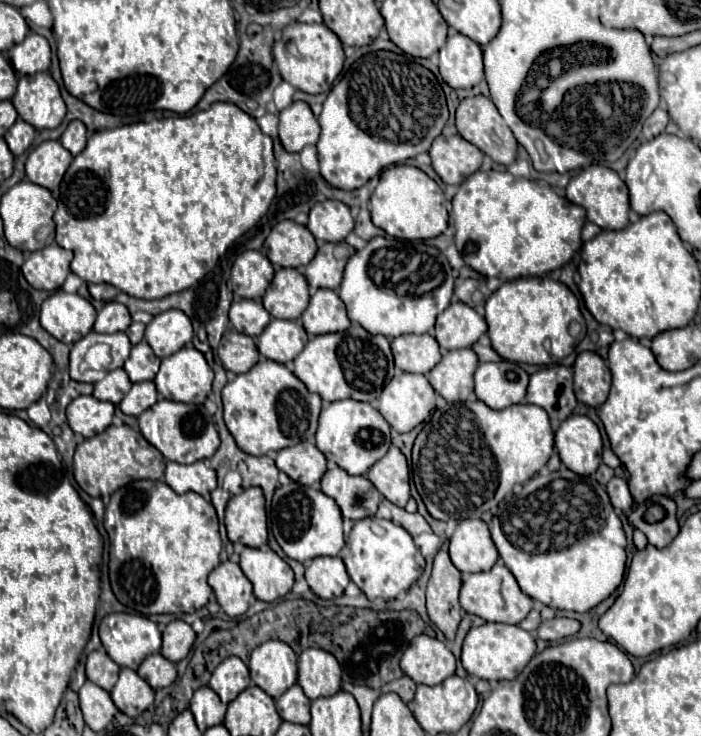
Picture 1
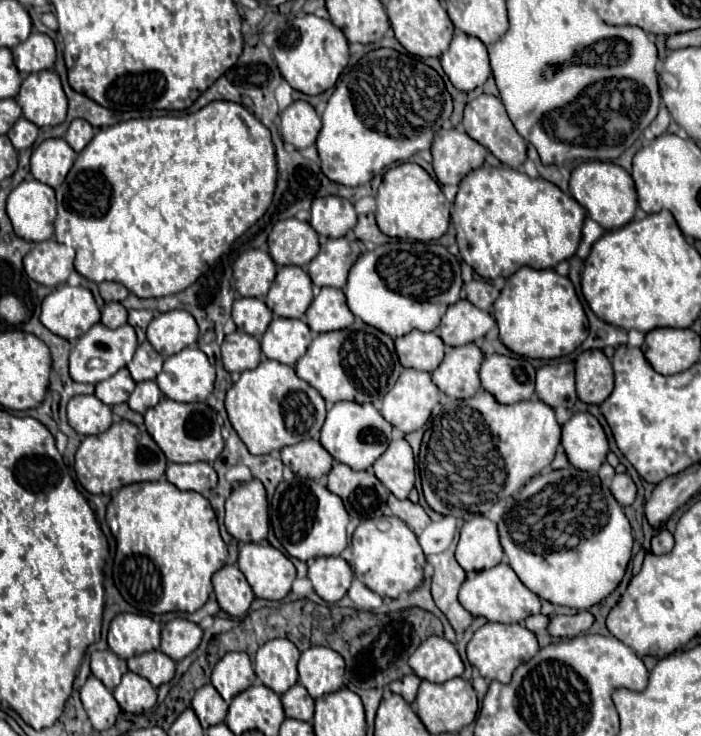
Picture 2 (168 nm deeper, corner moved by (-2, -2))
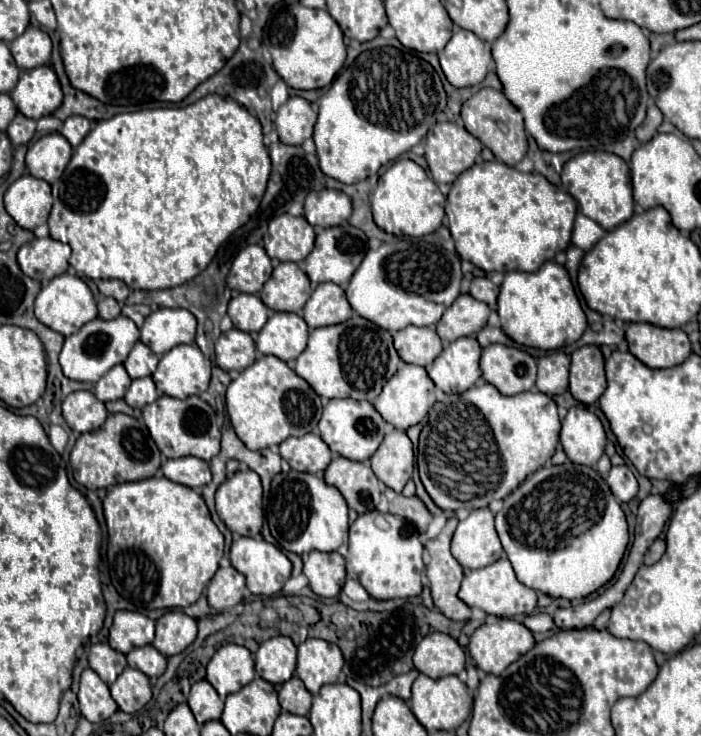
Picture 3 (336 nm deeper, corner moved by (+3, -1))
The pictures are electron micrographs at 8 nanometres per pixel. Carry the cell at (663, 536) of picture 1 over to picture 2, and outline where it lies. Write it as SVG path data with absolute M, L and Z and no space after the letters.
M660 529L652 539L652 553L664 555L664 553L670 553L672 547L674 547L674 537L666 529Z

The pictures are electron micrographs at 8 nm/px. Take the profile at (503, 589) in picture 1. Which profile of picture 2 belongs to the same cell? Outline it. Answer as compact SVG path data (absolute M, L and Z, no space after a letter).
M500 563L492 569L468 575L460 587L458 601L474 617L482 615L494 623L522 623L526 617L540 613L540 597L528 587L524 587L524 583L518 579L518 575L508 563Z

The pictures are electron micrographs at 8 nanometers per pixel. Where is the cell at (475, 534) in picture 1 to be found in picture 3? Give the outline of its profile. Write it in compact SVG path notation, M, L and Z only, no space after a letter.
M489 508L473 510L465 520L459 522L451 542L451 554L463 568L471 570L489 566L499 560L503 548Z

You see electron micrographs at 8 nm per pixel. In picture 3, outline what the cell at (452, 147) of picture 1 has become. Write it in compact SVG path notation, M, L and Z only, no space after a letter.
M453 122L439 124L425 136L425 160L437 184L453 184L461 172L475 164L481 150L481 142Z

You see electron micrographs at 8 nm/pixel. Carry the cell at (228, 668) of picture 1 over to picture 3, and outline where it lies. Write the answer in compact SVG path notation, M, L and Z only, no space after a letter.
M227 644L221 646L207 664L207 682L217 690L221 698L239 692L255 678L253 658L245 646Z

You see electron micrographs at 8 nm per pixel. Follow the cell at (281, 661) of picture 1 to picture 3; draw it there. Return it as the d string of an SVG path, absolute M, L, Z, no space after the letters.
M275 636L259 646L255 654L255 672L263 680L279 686L293 676L295 662L297 662L297 648L291 642L291 638Z

